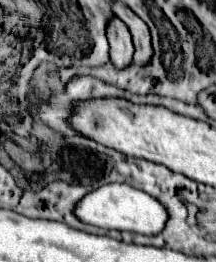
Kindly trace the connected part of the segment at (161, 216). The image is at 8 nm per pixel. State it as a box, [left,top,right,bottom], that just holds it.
[73,183,167,235]

